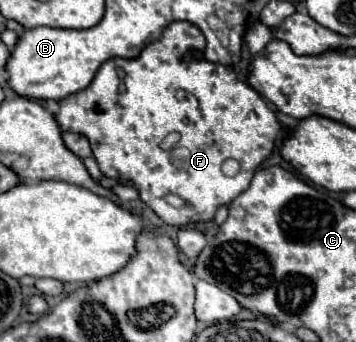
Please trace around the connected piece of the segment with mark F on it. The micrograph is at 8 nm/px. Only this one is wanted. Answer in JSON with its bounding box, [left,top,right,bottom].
[54,22,282,228]

